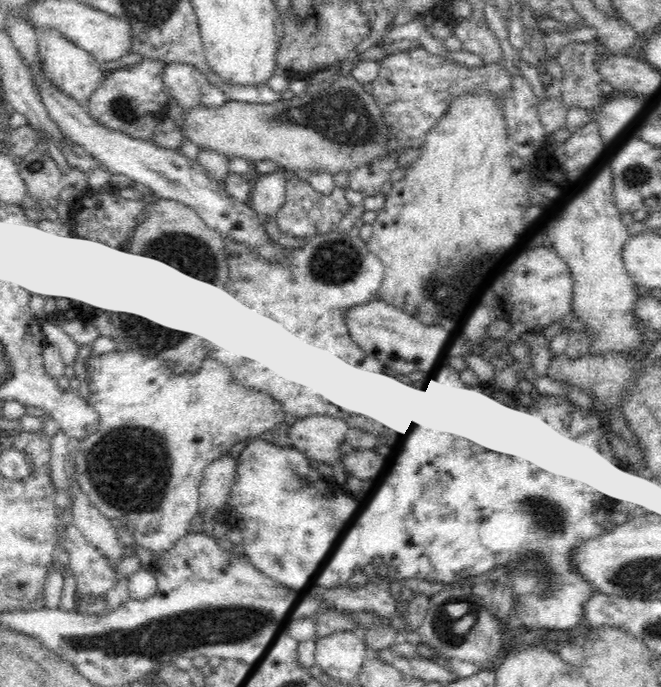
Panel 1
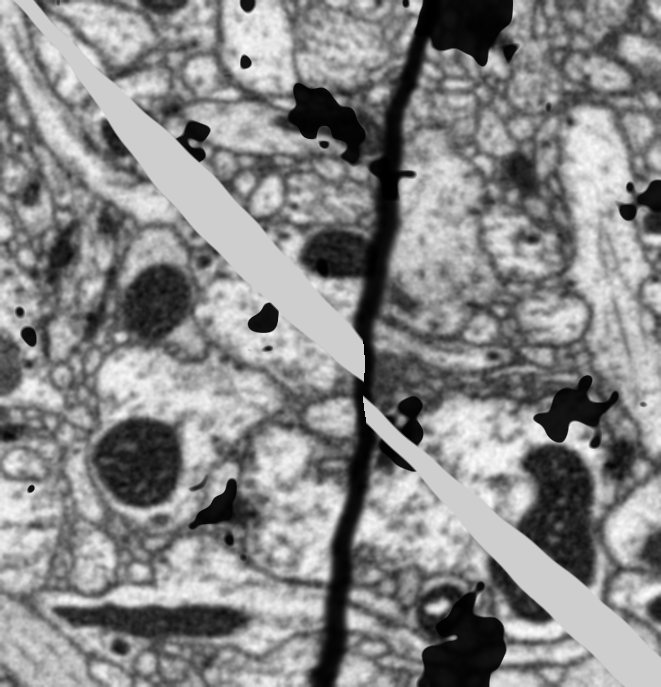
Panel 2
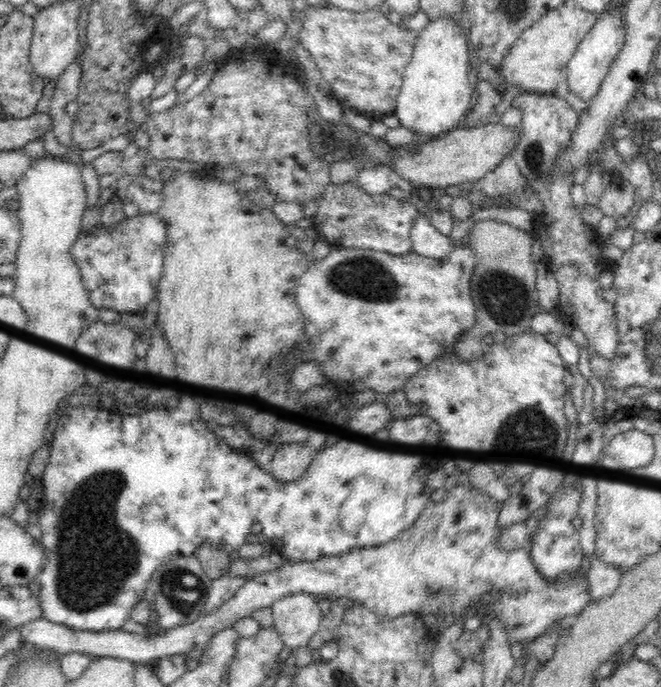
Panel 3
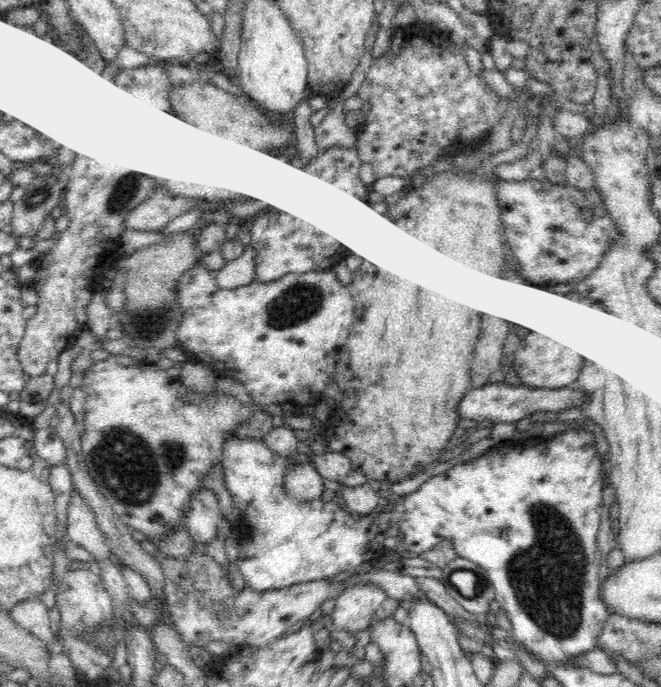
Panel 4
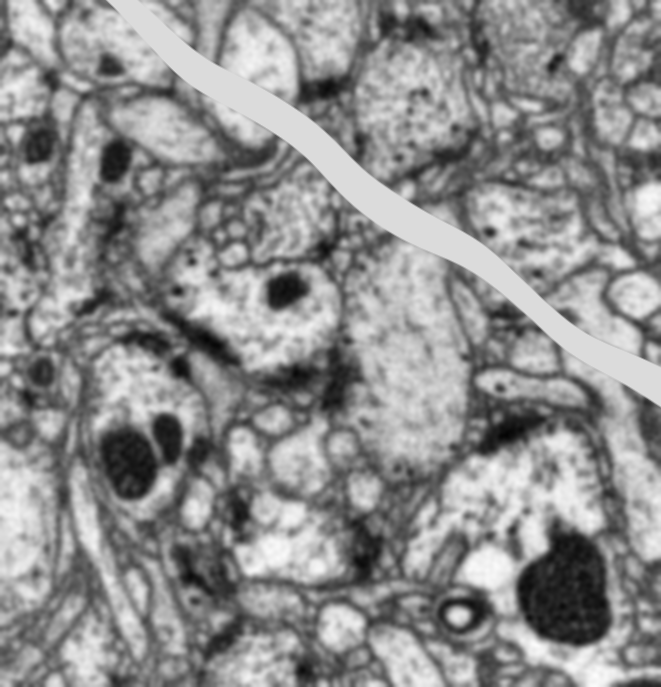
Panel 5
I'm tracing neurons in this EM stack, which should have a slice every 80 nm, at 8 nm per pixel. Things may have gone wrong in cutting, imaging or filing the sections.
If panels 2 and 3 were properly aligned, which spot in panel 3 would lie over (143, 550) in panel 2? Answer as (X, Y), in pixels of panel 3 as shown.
(515, 506)

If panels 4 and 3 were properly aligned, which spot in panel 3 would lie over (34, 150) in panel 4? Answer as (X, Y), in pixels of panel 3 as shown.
(618, 115)

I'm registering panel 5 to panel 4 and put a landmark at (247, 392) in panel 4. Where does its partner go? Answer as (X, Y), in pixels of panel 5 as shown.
(243, 373)

